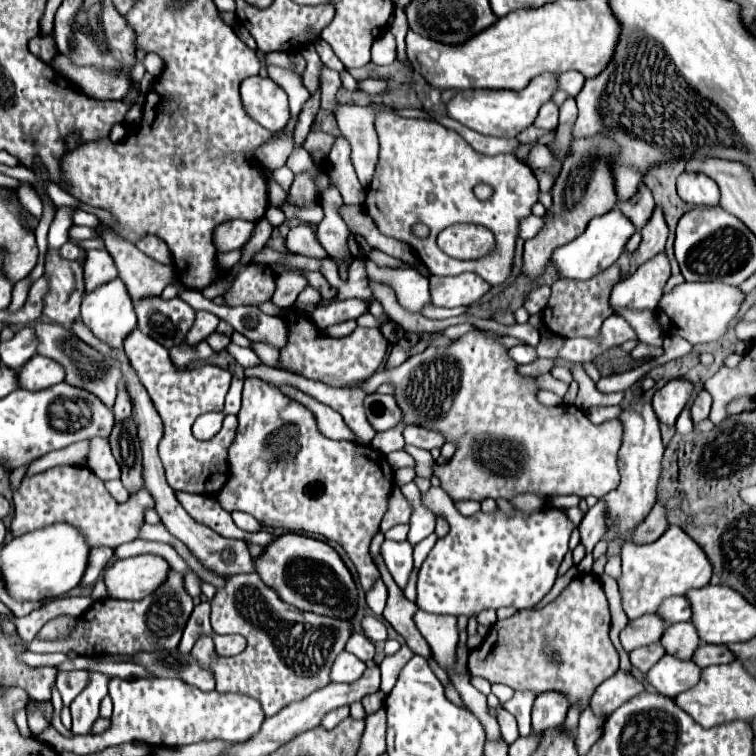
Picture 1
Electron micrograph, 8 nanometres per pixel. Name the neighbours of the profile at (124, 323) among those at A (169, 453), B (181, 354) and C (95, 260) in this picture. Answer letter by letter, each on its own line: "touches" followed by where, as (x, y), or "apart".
A: touches (127, 336)
B: apart
C: touches (100, 285)

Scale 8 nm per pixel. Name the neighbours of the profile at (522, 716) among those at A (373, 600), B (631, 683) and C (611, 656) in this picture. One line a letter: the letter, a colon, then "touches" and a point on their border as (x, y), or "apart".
A: apart
B: apart
C: touches (526, 691)

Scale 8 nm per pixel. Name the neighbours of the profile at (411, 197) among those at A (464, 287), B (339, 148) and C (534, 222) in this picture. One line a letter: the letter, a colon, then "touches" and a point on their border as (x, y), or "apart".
A: touches (465, 272)
B: touches (365, 196)
C: touches (518, 223)

